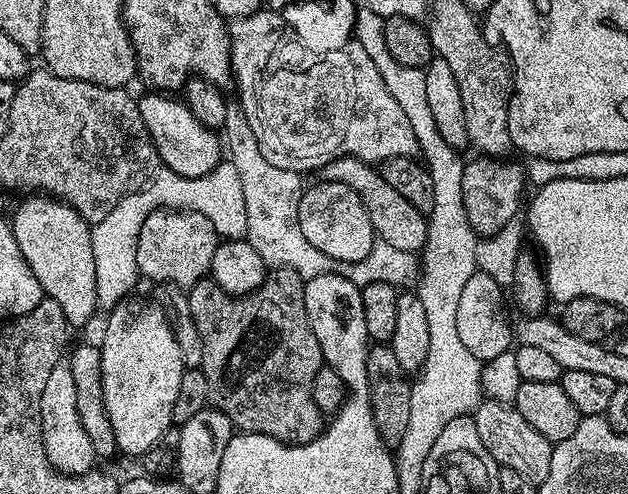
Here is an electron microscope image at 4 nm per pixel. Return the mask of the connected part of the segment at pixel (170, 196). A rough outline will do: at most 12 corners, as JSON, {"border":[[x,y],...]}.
{"border":[[231,162],[200,178],[159,171],[91,227],[99,309],[140,280],[136,246],[158,208],[203,213],[219,237],[248,230]]}

